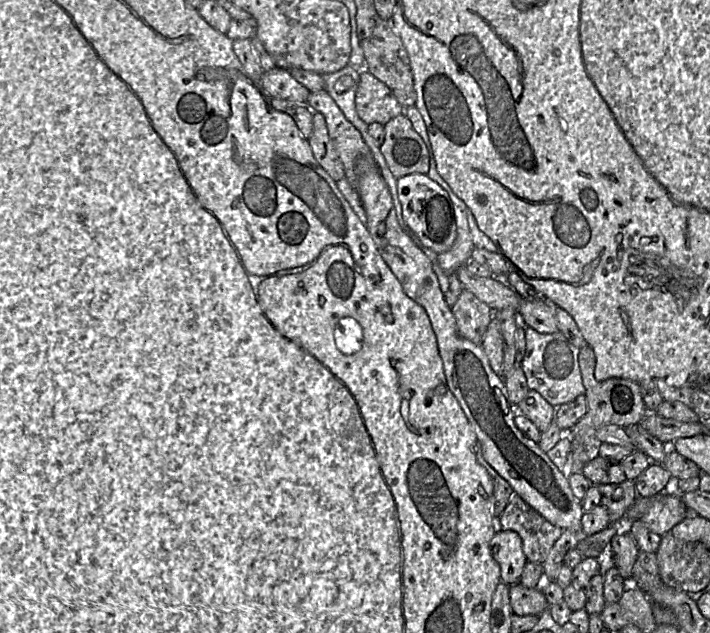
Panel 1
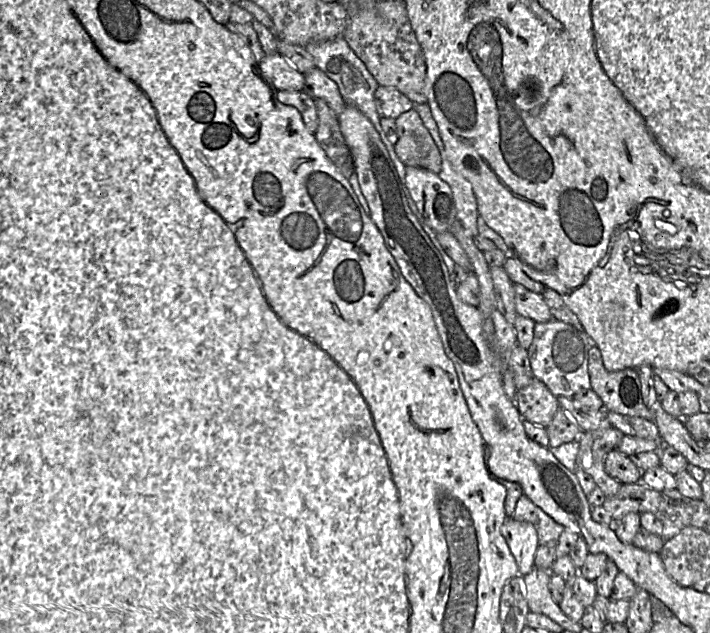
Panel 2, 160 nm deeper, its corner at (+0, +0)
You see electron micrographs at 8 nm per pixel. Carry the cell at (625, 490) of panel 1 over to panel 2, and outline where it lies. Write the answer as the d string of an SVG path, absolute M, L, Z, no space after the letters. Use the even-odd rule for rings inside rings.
M615 427L582 432L576 457L577 468L591 475L606 497L614 496L621 483L609 476L604 469L606 455L615 450L624 434Z

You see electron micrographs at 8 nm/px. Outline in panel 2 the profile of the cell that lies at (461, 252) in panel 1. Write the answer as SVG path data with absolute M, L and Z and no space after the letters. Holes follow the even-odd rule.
M442 159L441 170L437 174L452 191L456 206L456 220L473 238L478 236L478 204L471 183L456 172L447 159Z

